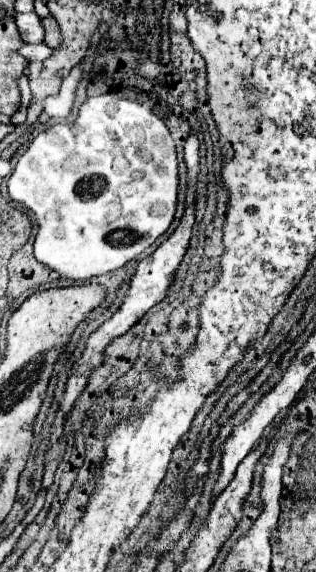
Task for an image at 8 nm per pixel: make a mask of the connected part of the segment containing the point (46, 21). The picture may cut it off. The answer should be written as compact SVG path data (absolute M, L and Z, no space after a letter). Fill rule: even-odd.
M47 16L47 18L43 18L41 22L43 22L43 28L45 28L45 44L47 44L49 48L59 46L59 44L61 44L61 32L59 32L59 26L57 26L55 18Z

